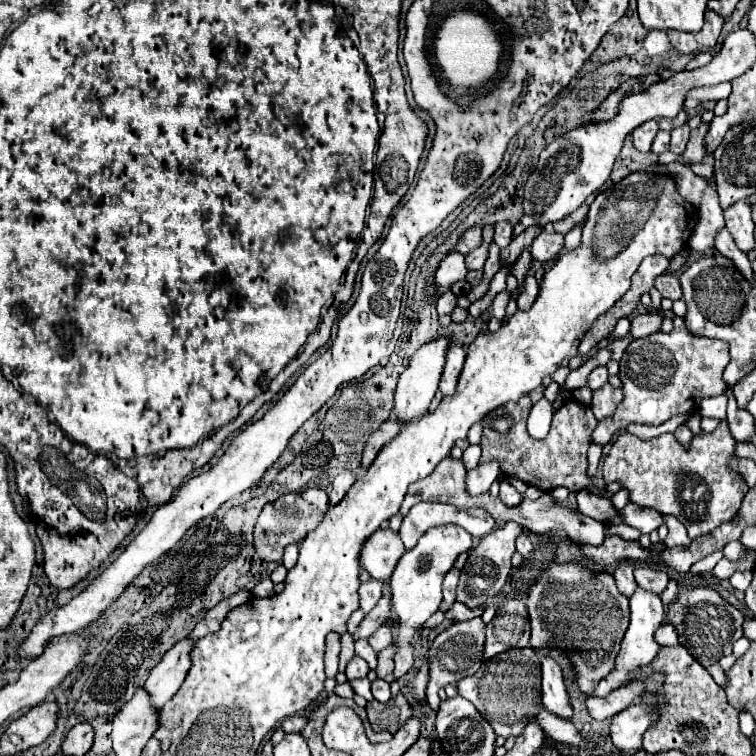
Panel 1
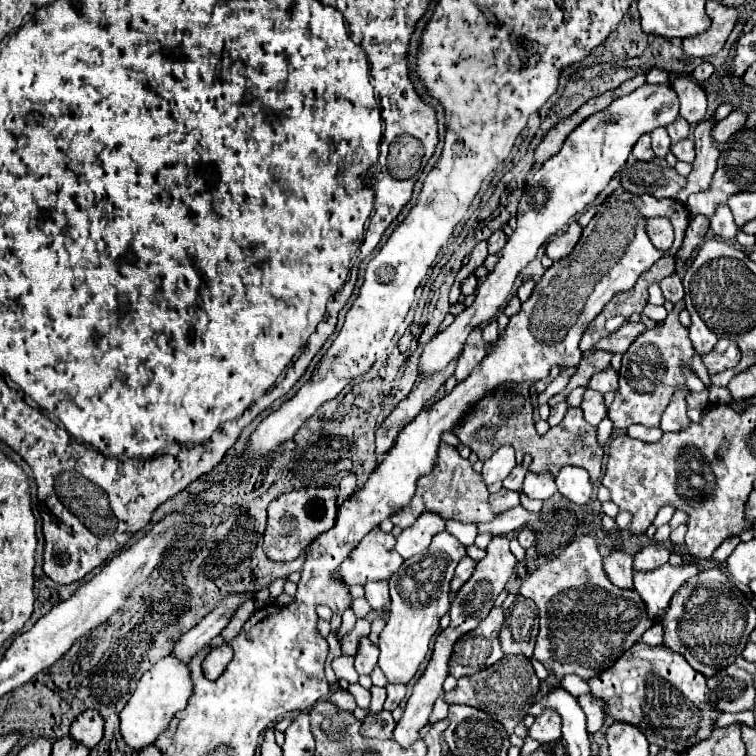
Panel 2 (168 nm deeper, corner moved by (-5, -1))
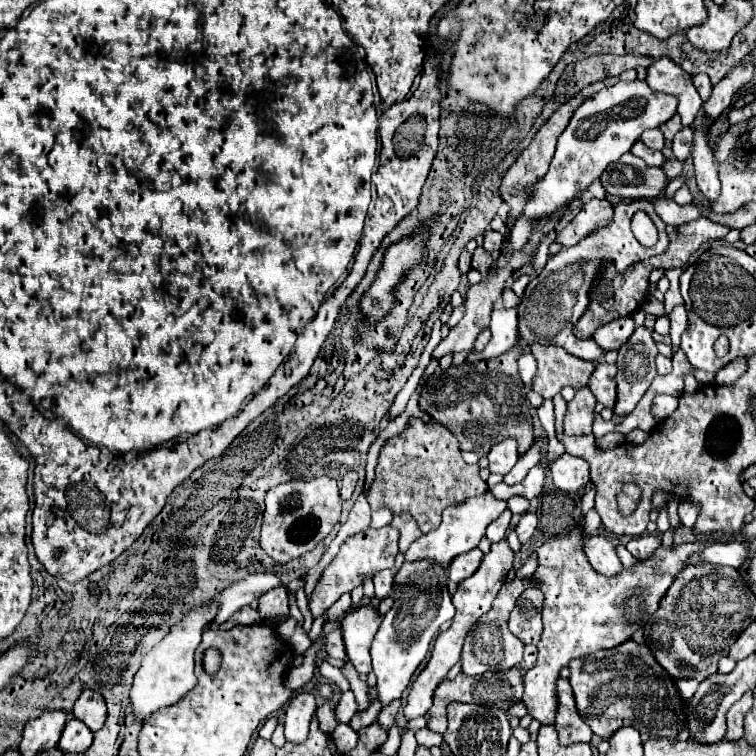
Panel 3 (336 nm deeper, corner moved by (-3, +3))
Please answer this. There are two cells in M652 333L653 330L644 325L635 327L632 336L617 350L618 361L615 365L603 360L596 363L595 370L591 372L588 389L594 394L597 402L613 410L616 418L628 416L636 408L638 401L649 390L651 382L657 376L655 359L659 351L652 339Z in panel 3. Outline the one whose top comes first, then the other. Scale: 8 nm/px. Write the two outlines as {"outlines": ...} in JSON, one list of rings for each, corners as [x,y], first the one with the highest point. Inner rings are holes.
{"outlines":[[[[637,326],[634,329],[632,336],[628,341],[620,347],[618,351],[616,383],[617,383],[617,400],[613,408],[613,415],[616,418],[628,416],[634,408],[638,405],[638,401],[642,399],[644,393],[649,390],[651,382],[657,376],[657,369],[655,364],[656,355],[659,351],[652,339],[653,330],[646,328],[646,326]]],[[[604,360],[596,363],[591,372],[588,389],[594,394],[596,401],[604,407],[613,410],[617,400],[616,383],[617,366],[606,363]]]]}

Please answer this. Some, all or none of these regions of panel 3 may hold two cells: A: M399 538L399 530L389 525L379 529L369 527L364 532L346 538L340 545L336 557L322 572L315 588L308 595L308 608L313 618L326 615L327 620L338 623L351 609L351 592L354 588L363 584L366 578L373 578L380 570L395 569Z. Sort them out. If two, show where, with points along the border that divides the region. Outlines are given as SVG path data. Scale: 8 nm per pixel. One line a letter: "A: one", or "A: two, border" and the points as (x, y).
A: two, border (350, 592), (346, 591), (325, 614)

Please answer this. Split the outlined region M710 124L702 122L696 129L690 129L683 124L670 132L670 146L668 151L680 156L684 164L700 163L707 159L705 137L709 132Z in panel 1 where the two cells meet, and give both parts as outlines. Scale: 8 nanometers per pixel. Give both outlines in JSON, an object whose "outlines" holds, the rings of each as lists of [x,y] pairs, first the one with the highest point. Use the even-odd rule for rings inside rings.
{"outlines":[[[[702,122],[699,127],[690,132],[687,148],[683,155],[680,156],[680,160],[684,164],[700,163],[700,161],[702,162],[704,159],[707,159],[705,137],[709,132],[709,127],[710,124]]],[[[687,124],[680,125],[676,127],[676,129],[673,129],[673,131],[670,132],[671,138],[668,151],[672,151],[672,153],[678,156],[683,155],[687,148],[691,131],[692,129],[690,129]]]]}

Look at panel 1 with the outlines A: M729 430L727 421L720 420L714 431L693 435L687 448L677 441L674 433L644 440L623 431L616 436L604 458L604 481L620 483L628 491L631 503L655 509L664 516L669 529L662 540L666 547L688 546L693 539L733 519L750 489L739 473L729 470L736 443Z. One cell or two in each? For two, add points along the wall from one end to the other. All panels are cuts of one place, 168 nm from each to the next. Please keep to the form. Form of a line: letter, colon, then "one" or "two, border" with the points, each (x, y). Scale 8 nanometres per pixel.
A: two, border (664, 516), (670, 514), (675, 517), (685, 528), (691, 540)

